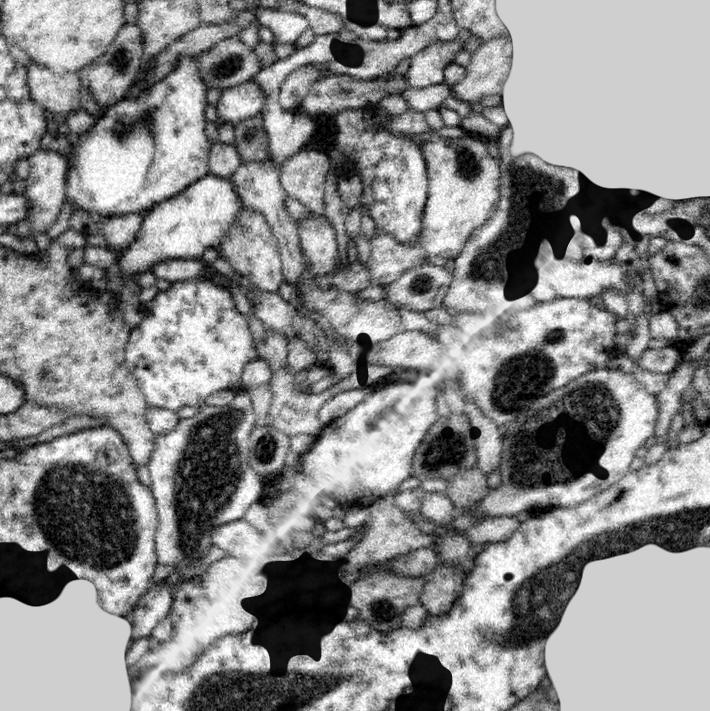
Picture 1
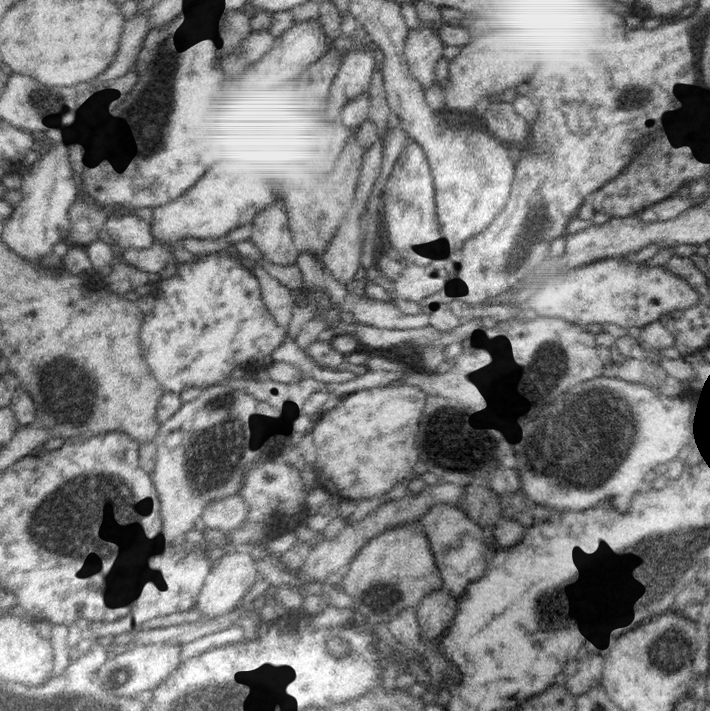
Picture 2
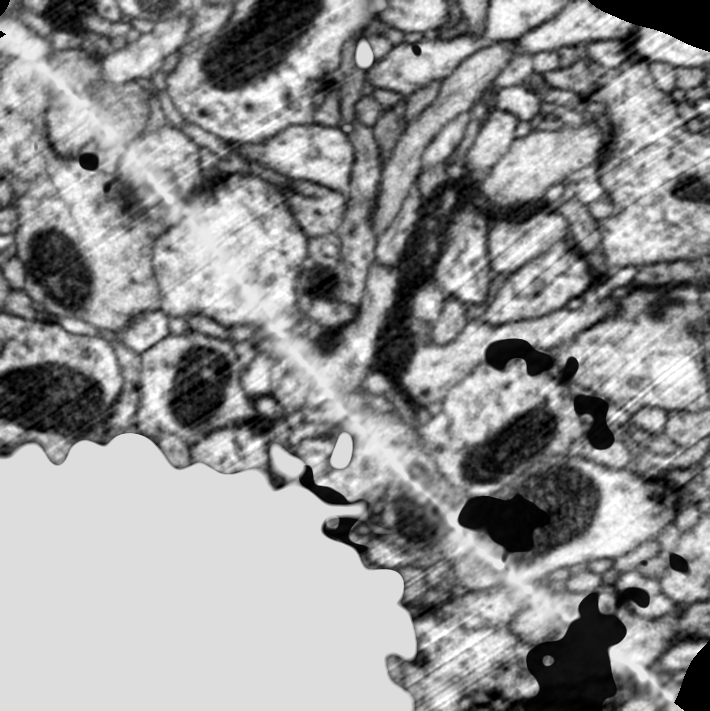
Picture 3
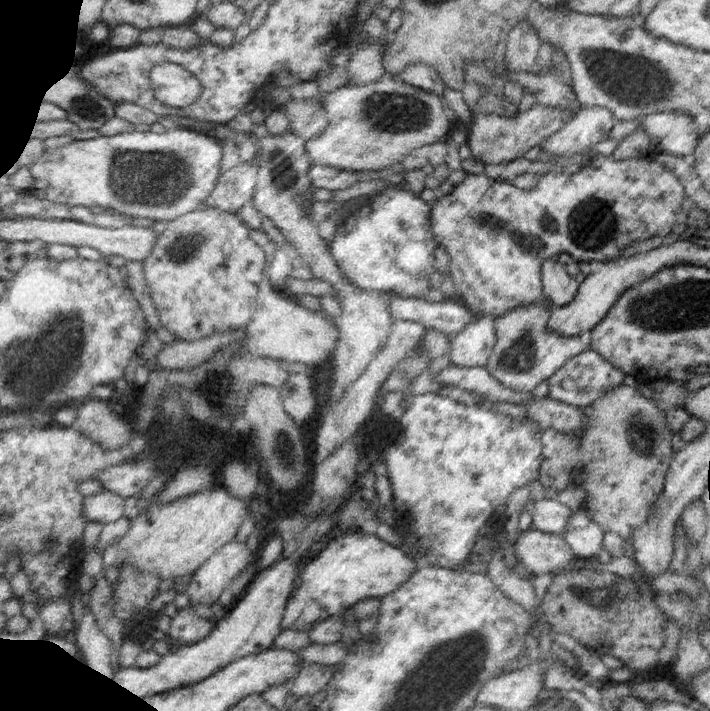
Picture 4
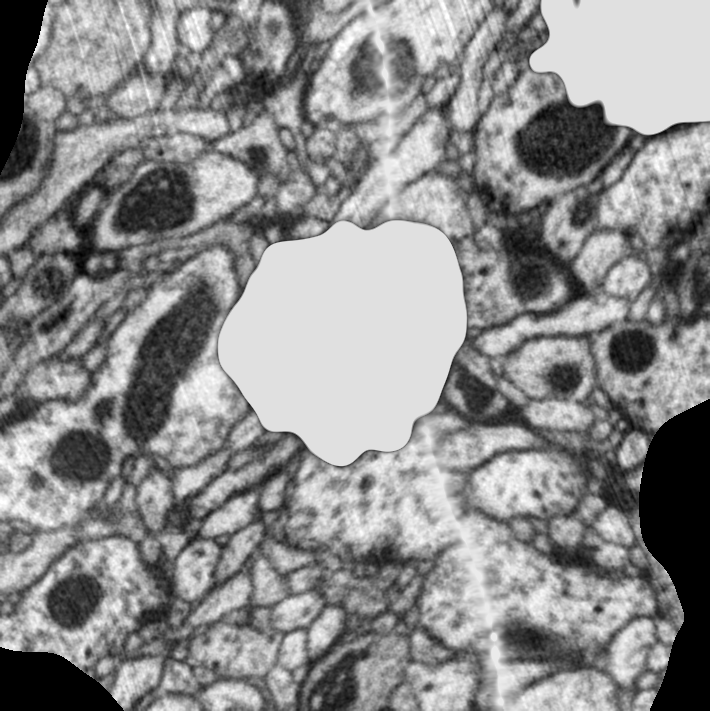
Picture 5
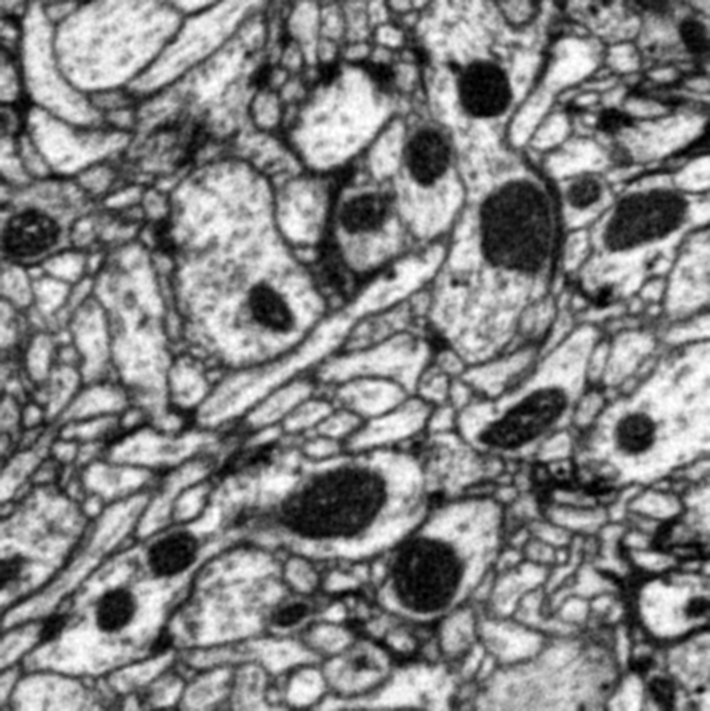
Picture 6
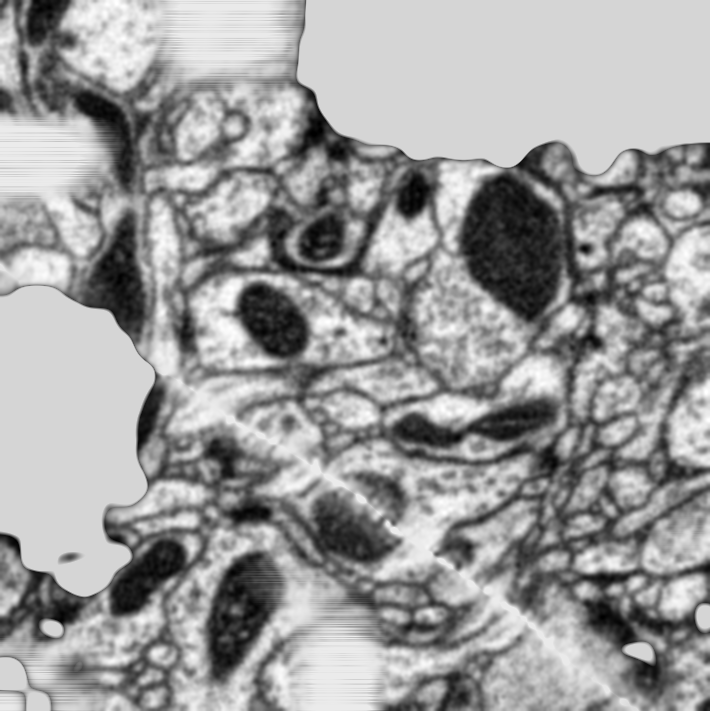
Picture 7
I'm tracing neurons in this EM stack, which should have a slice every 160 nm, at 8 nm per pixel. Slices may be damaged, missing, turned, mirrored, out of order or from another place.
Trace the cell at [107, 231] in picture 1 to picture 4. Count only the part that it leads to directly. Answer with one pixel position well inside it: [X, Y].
[540, 551]

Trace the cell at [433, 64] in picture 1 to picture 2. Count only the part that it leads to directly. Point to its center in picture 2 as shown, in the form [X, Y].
[423, 50]

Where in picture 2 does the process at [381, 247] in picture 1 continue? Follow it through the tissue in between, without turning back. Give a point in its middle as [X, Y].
[473, 177]

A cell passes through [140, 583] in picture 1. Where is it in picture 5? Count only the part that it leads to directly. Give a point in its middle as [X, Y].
[96, 595]

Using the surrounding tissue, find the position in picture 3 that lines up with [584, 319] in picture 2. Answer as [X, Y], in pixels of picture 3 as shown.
[587, 386]

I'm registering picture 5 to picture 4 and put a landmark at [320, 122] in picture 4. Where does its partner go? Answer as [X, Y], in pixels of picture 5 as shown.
[206, 164]

